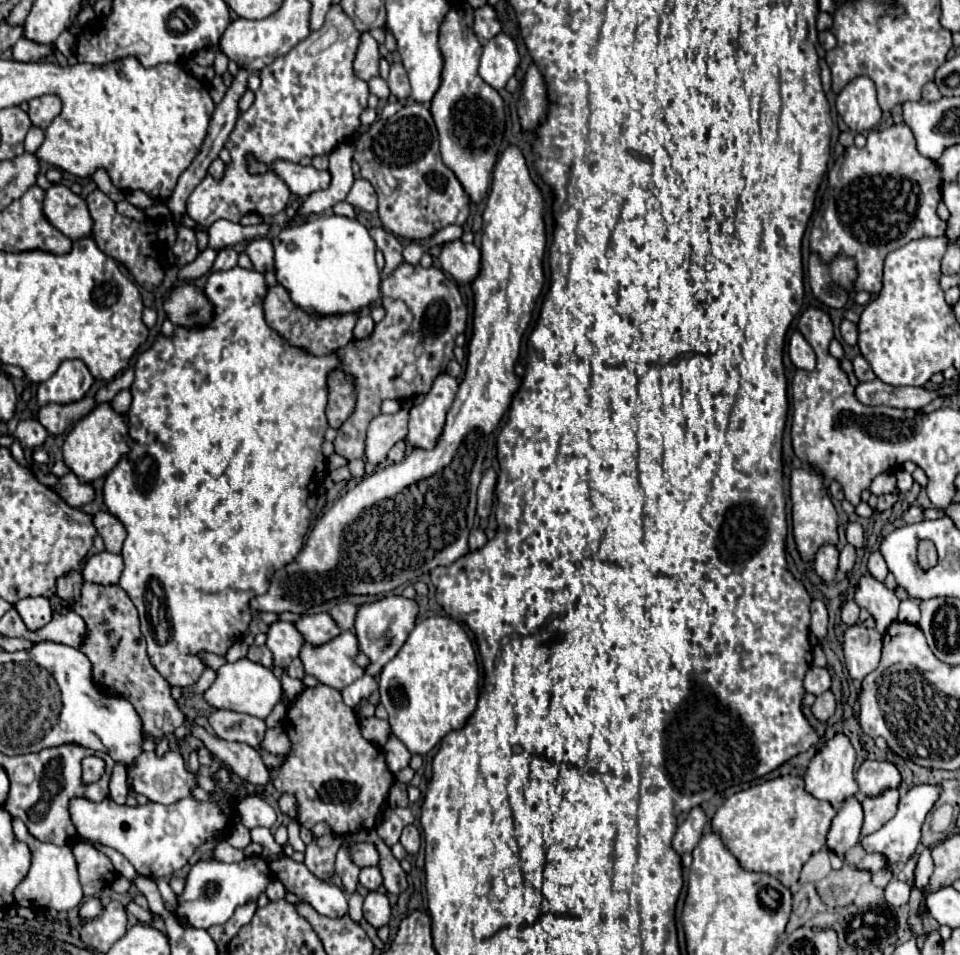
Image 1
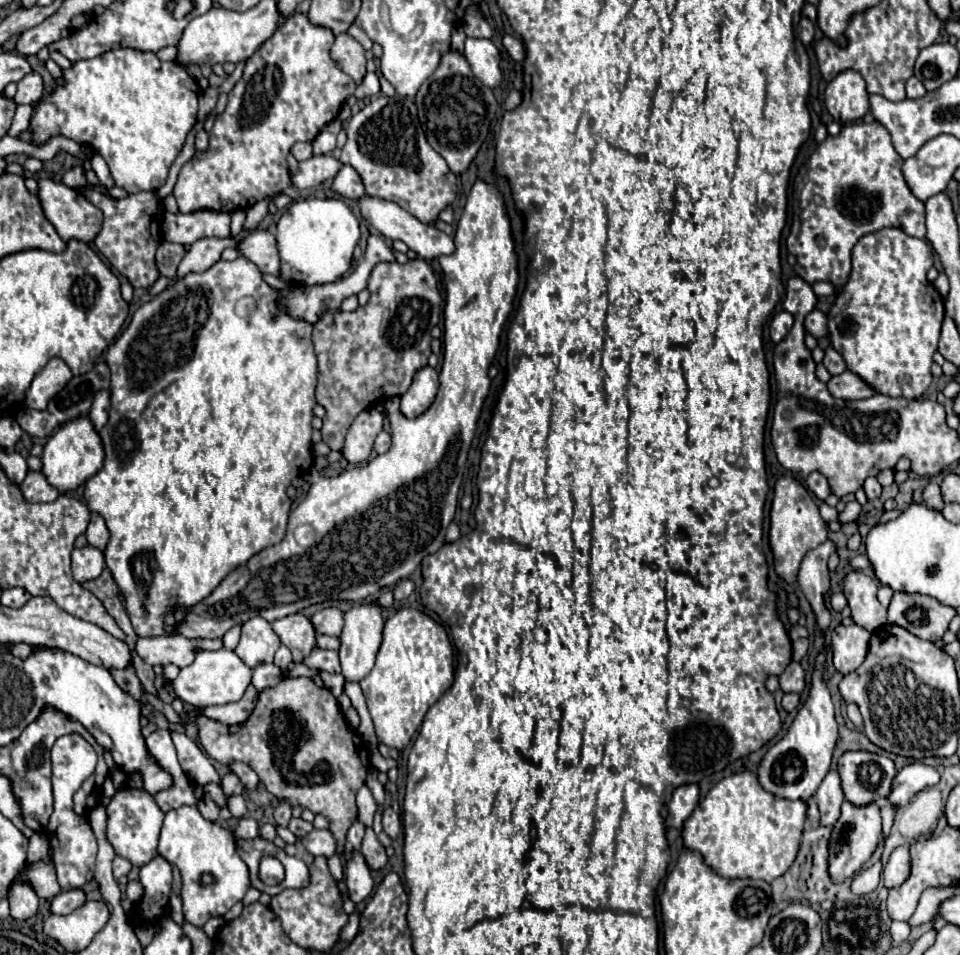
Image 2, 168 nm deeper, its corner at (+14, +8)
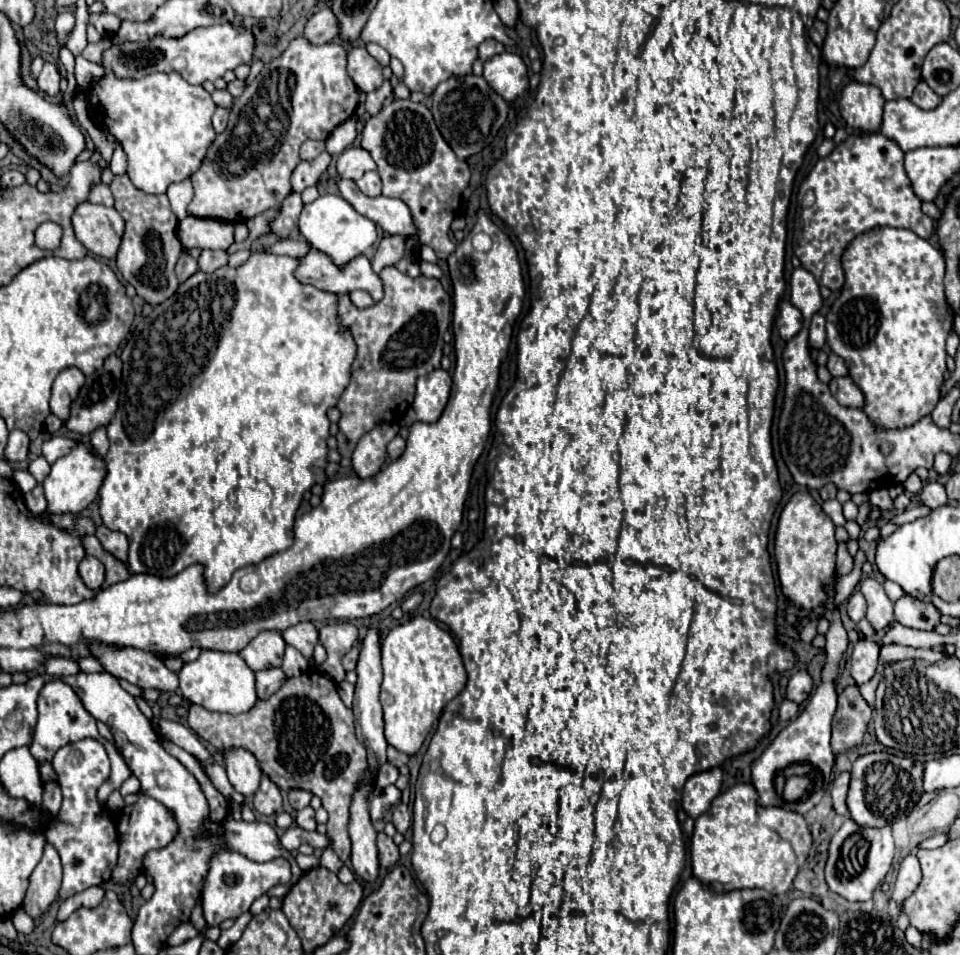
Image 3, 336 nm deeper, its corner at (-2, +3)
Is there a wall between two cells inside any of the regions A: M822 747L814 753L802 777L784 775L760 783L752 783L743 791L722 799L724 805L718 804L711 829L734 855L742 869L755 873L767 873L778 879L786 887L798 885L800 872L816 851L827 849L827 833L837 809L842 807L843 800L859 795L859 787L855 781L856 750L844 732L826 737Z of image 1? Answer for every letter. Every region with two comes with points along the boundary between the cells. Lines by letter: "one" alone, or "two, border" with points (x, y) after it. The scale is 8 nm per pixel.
A: two, border (801, 777), (803, 789), (807, 793), (825, 800), (836, 810)

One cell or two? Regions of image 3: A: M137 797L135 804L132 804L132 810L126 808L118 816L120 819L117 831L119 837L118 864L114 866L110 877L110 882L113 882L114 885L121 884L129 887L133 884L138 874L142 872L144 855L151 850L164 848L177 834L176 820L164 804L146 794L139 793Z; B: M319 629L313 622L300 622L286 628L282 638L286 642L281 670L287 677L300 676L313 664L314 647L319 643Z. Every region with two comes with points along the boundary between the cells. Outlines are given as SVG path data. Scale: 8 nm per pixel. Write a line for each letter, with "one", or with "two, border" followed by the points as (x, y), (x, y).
A: one
B: two, border (286, 645), (289, 644), (295, 647), (310, 665)

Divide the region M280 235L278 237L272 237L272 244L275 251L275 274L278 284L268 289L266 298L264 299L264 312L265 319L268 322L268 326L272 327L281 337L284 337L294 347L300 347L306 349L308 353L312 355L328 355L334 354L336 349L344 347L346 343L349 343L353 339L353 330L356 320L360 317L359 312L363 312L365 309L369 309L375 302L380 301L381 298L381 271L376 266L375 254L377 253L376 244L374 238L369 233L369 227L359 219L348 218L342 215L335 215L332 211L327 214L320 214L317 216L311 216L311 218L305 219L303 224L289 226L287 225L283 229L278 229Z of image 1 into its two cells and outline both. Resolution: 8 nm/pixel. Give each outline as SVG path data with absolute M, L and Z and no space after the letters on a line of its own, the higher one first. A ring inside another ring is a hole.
M327 214L311 216L303 224L278 229L280 235L272 237L275 251L275 274L278 284L287 289L292 301L307 313L314 315L337 315L340 313L363 312L381 298L381 271L376 266L377 253L369 227L359 219Z
M282 285L268 289L264 299L265 319L268 326L272 327L281 337L284 337L294 347L306 349L312 355L334 354L336 349L344 347L353 339L353 330L356 320L360 317L359 312L340 313L337 315L314 315L307 313L292 301L287 289Z

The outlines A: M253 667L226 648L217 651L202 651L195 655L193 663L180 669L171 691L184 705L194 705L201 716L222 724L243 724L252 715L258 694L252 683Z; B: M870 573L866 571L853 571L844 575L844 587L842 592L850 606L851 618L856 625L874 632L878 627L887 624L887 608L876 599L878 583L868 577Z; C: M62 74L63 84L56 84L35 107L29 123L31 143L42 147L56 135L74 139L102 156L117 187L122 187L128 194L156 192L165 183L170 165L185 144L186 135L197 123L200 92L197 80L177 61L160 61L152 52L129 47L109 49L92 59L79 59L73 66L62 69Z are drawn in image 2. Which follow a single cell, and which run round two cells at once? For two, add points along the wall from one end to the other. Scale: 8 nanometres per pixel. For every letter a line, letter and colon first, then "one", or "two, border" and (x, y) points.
A: two, border (250, 683), (238, 700), (223, 704), (200, 706), (196, 709)
B: one
C: one

